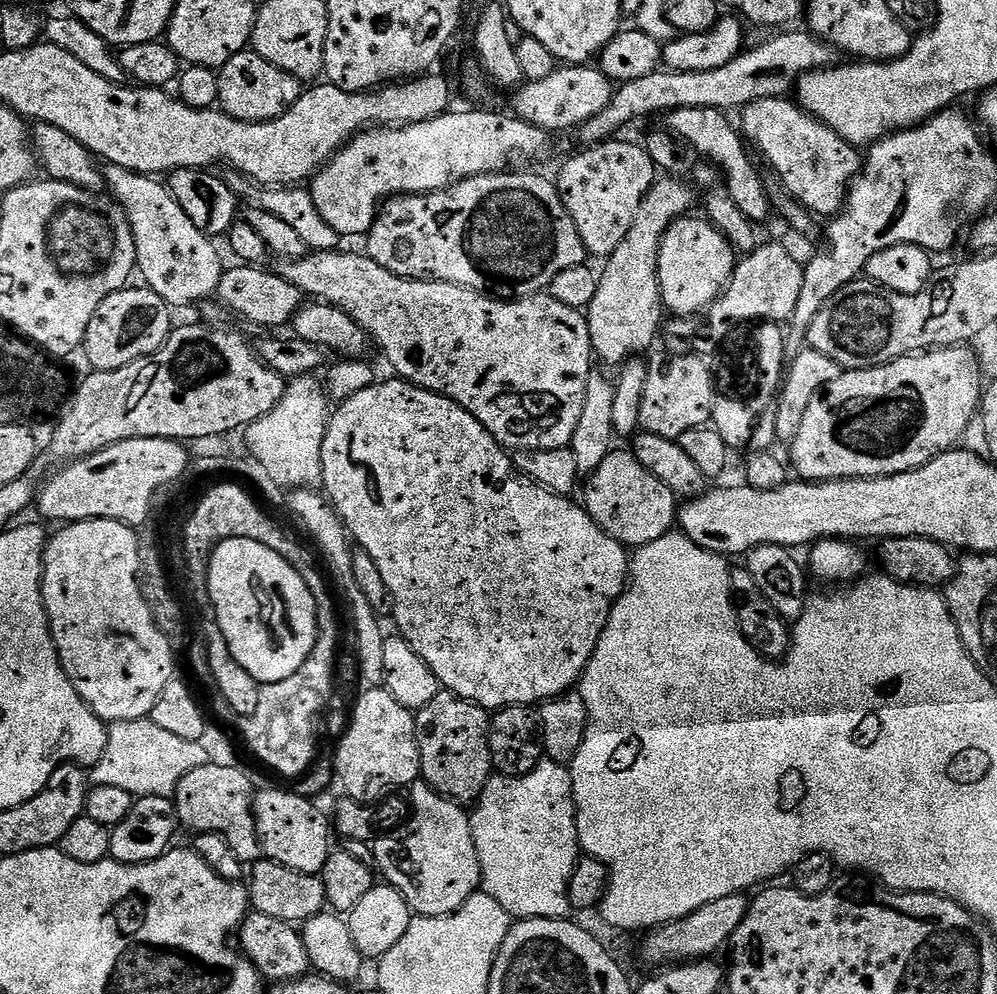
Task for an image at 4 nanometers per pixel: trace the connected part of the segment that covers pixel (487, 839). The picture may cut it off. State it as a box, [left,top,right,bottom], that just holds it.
[470,758,582,920]

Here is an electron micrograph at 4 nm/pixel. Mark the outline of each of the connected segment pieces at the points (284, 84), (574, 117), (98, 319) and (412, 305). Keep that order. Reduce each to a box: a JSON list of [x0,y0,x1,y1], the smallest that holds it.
[[218,50,302,124],[515,66,614,134],[82,286,173,372],[278,250,594,450]]

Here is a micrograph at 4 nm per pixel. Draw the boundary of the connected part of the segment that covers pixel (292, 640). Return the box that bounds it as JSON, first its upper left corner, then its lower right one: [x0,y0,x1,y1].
[206,536,320,685]

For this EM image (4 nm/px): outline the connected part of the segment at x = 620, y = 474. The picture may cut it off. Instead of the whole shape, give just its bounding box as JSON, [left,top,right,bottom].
[584,450,678,550]

